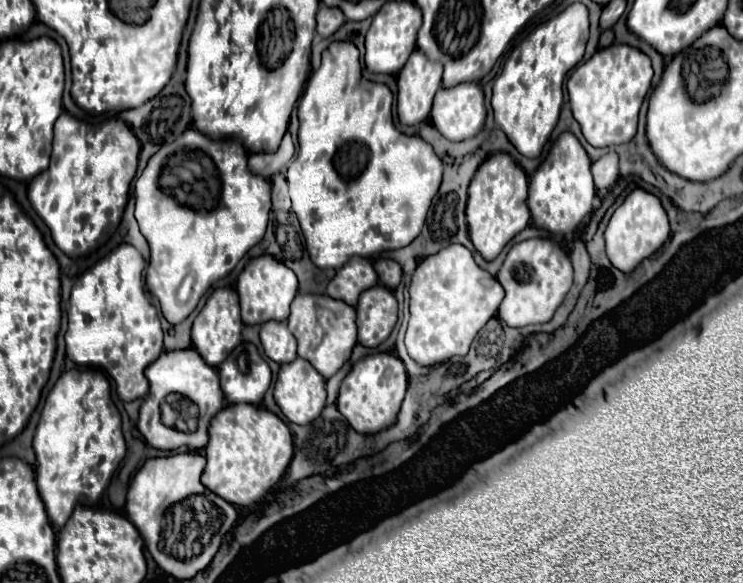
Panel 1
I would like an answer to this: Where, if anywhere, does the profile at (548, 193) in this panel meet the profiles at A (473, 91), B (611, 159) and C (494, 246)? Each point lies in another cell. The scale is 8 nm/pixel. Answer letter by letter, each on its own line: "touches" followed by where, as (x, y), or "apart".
A: apart
B: touches (592, 179)
C: touches (527, 199)

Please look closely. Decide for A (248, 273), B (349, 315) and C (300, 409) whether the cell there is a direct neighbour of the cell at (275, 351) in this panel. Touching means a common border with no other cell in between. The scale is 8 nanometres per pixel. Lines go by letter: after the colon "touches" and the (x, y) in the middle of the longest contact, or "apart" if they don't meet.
A: touches (273, 319)
B: touches (294, 336)
C: touches (288, 361)

